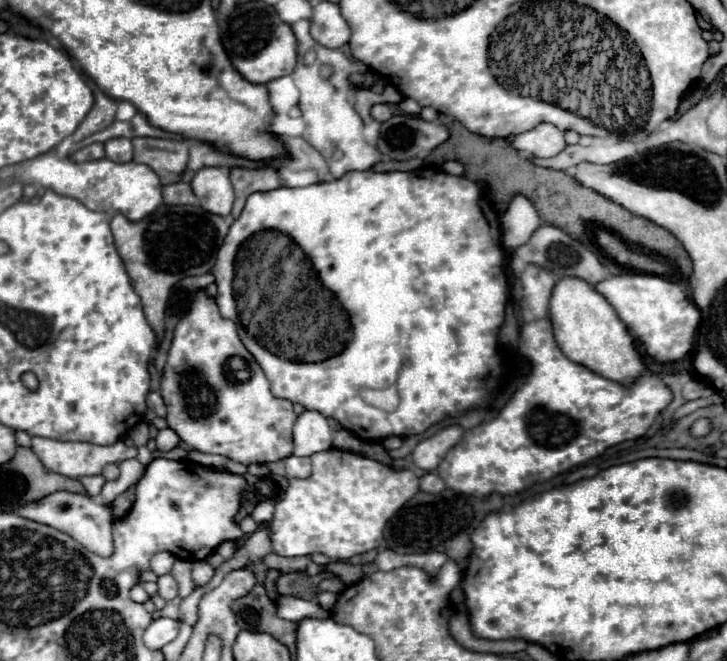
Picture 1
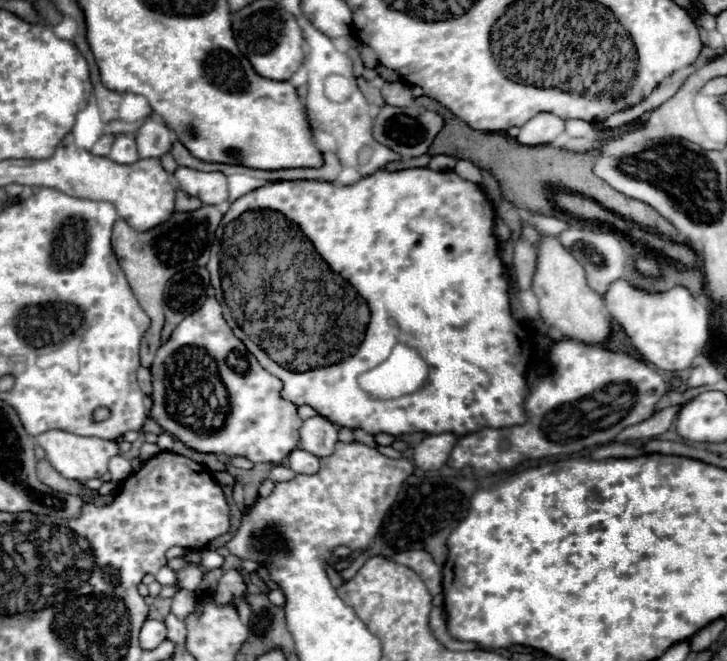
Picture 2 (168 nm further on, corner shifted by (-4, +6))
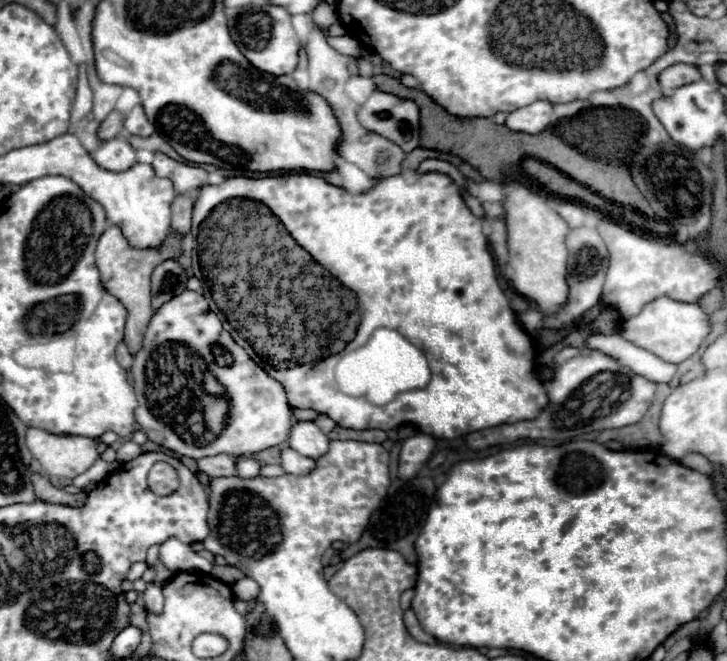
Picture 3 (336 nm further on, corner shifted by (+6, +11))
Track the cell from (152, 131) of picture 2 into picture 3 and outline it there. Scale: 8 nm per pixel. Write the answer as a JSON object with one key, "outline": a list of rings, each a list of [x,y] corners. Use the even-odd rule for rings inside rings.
{"outline":[[[136,105],[136,107],[130,111],[130,115],[128,115],[126,121],[124,121],[124,127],[126,127],[128,133],[140,135],[140,137],[148,137],[148,135],[154,133],[154,125],[146,119],[142,105]]]}

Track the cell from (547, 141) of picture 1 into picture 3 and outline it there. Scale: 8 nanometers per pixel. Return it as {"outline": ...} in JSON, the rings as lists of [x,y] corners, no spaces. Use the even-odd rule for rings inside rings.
{"outline":[[[534,101],[526,107],[520,107],[506,117],[506,127],[522,133],[540,133],[556,121],[554,105],[550,101]]]}

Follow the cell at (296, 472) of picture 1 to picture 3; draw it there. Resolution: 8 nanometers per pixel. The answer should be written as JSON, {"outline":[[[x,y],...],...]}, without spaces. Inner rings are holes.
{"outline":[[[284,449],[282,451],[282,467],[286,473],[292,473],[292,475],[308,475],[316,467],[316,461],[296,453],[294,449]]]}

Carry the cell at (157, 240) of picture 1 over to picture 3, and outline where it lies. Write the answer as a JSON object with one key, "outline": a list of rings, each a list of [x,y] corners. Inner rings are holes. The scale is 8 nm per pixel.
{"outline":[[[110,225],[96,247],[96,267],[100,271],[100,283],[102,287],[114,295],[128,311],[126,319],[126,333],[124,333],[124,343],[128,345],[128,351],[134,355],[142,347],[142,337],[148,327],[148,321],[152,319],[152,305],[150,305],[150,275],[152,269],[166,259],[174,259],[180,255],[180,241],[176,239],[174,233],[170,233],[160,249],[132,249],[128,241],[124,241],[124,235],[116,225]]]}

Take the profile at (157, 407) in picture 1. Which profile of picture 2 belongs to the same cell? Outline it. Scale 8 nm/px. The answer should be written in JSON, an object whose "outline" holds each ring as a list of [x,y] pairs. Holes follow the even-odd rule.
{"outline":[[[138,368],[138,382],[140,382],[140,388],[142,388],[142,392],[144,394],[148,394],[148,396],[152,396],[152,378],[150,378],[150,370],[146,370],[146,368]]]}

